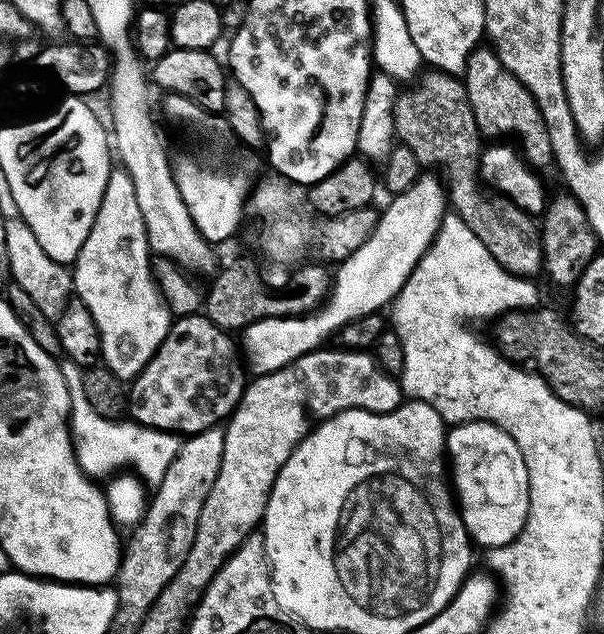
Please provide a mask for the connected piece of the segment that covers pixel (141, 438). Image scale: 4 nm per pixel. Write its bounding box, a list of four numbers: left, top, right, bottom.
[59,358,182,486]

